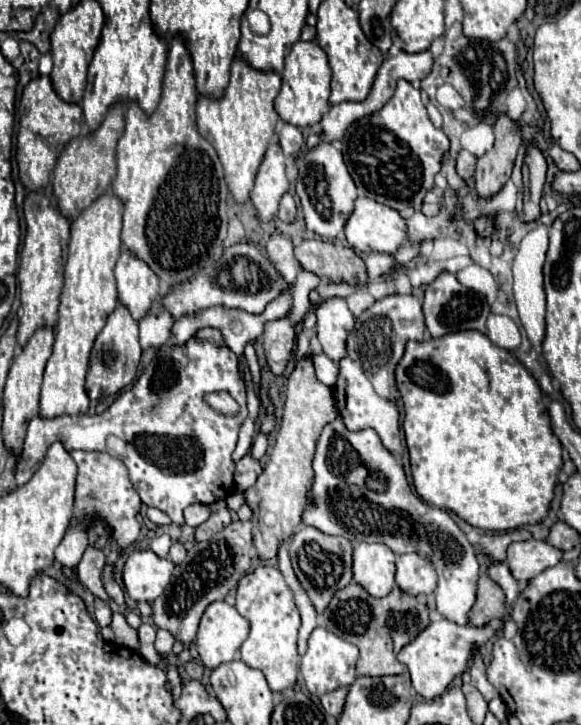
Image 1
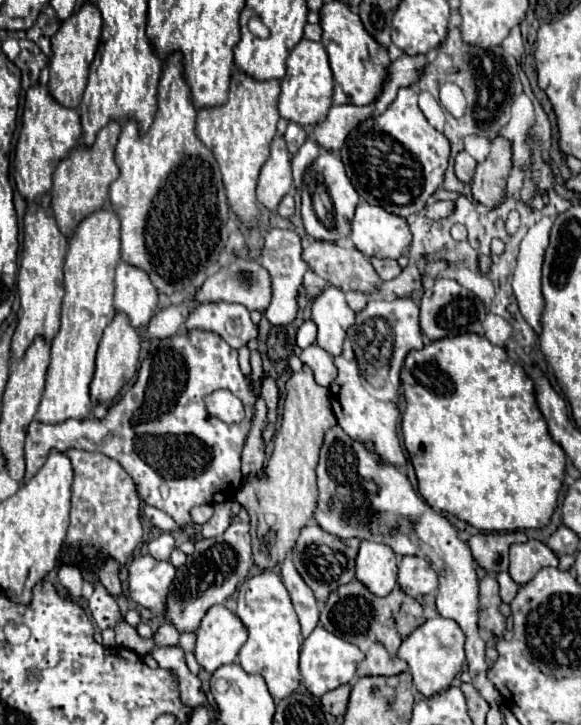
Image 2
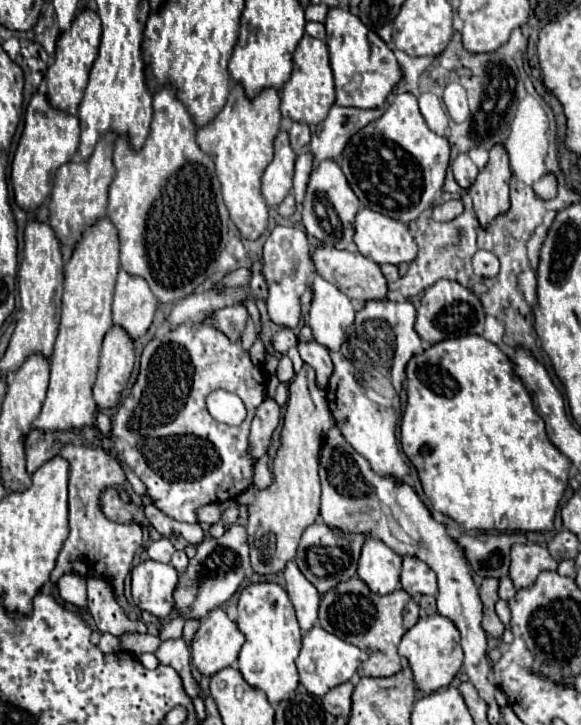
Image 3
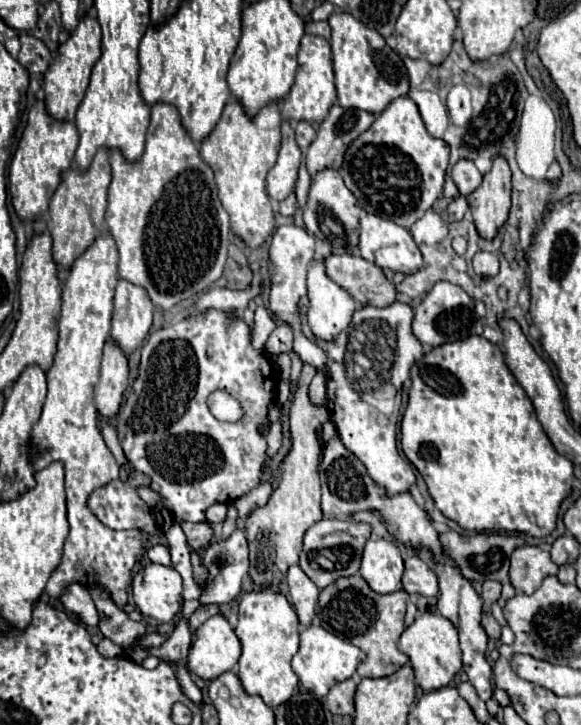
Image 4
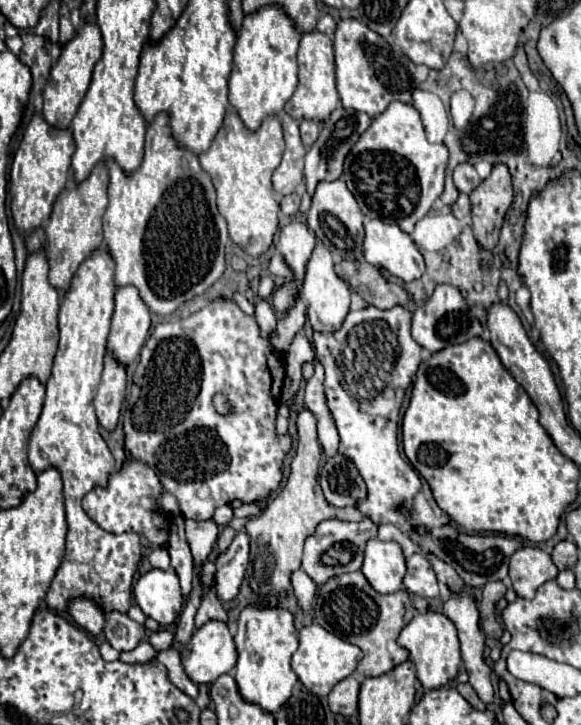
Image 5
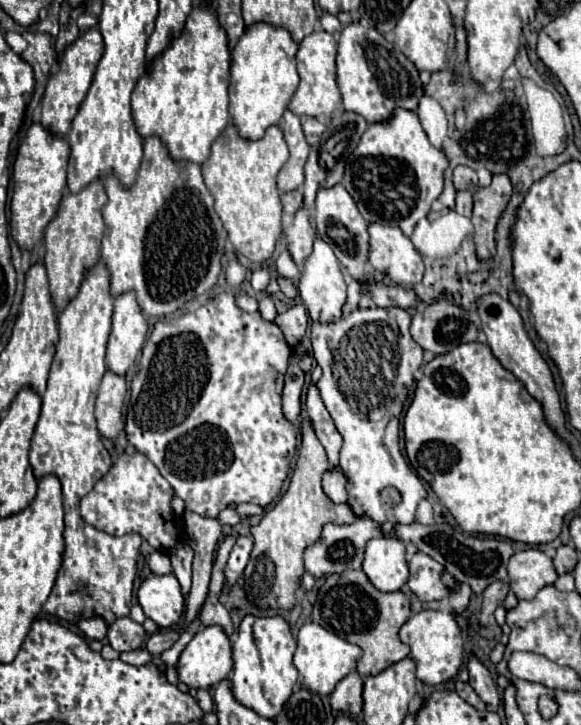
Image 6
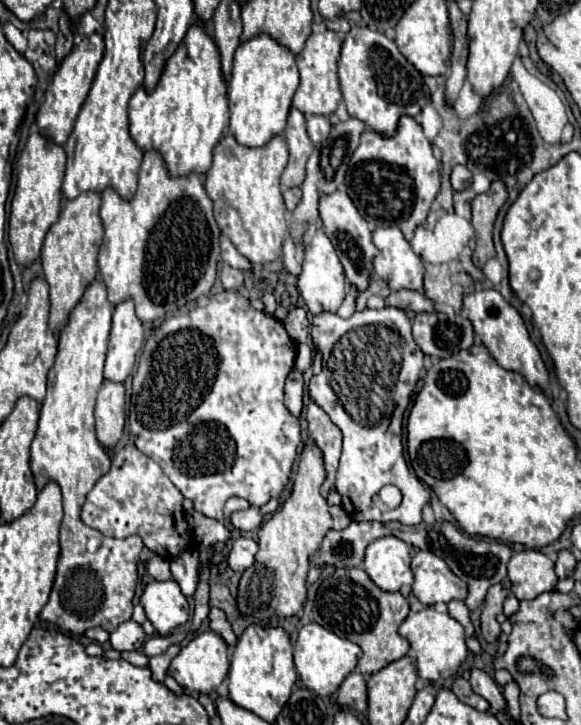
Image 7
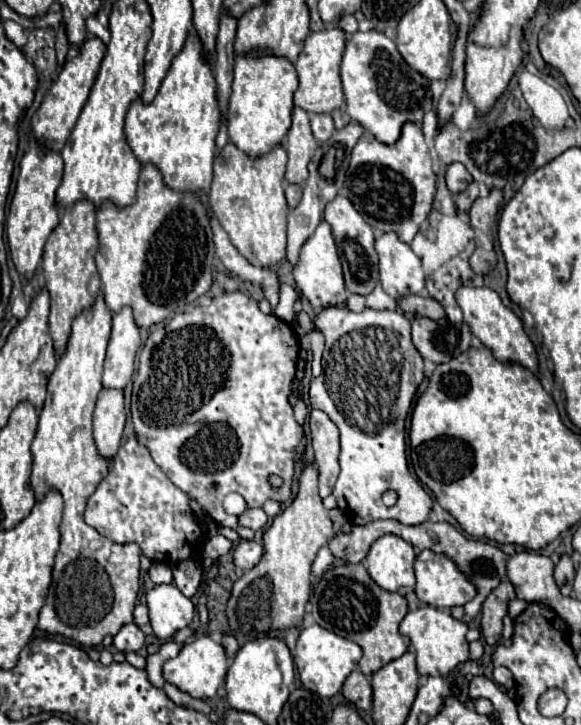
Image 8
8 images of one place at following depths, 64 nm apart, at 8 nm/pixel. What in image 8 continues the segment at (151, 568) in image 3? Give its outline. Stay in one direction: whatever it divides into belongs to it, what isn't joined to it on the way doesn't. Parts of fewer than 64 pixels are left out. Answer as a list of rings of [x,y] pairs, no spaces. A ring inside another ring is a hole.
[[[160,584],[146,592],[150,624],[160,642],[174,636],[176,630],[188,626],[194,618],[194,604],[176,584]]]

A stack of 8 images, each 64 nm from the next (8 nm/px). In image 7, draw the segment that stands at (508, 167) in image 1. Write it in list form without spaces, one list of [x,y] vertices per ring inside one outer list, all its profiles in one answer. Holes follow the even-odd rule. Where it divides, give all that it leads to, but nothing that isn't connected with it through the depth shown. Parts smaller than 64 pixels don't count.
[[[494,180],[486,194],[480,194],[472,200],[472,226],[476,230],[476,250],[474,264],[482,268],[488,258],[496,256],[492,242],[492,228],[498,216],[498,210],[508,200],[508,188],[502,180]]]

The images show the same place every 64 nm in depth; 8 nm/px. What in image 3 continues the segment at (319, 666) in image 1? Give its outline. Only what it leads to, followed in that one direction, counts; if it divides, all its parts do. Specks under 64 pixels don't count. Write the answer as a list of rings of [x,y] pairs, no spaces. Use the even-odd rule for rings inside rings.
[[[318,624],[308,634],[304,634],[304,638],[302,638],[302,650],[300,650],[300,656],[296,658],[296,666],[298,666],[298,674],[300,674],[300,684],[310,694],[324,696],[334,686],[342,684],[342,682],[348,682],[356,674],[356,668],[360,666],[360,662],[364,662],[364,660],[366,660],[366,654],[360,648],[340,640],[338,636],[334,636],[330,632],[326,632]]]

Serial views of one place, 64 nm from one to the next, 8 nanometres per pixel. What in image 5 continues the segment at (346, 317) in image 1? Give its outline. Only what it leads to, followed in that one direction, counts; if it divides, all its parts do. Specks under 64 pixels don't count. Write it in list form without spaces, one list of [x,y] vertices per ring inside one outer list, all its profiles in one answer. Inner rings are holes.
[[[316,246],[312,252],[312,258],[308,260],[306,266],[306,276],[304,276],[304,288],[302,288],[302,298],[308,304],[308,320],[316,332],[328,334],[338,330],[344,324],[346,314],[350,312],[350,288],[346,282],[342,282],[334,274],[334,260],[332,256],[322,248]]]

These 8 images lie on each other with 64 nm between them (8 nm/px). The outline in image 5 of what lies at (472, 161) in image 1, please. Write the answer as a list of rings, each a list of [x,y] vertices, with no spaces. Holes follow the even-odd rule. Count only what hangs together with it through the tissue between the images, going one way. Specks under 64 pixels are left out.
[[[458,164],[456,168],[454,168],[454,184],[456,184],[456,188],[460,190],[460,192],[464,192],[464,194],[470,194],[478,184],[482,182],[482,178],[478,176],[478,172],[474,170],[474,166],[472,164]]]

